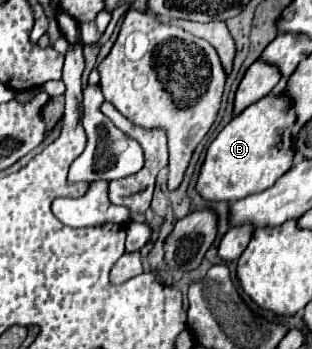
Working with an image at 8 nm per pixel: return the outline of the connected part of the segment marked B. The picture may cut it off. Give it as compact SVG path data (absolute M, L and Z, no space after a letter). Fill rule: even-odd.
M275 93L255 101L233 121L229 121L207 149L197 181L201 197L207 201L239 201L247 195L269 189L293 165L293 143L291 135L289 141L285 139L285 129L291 127L295 119L293 101L281 93Z

